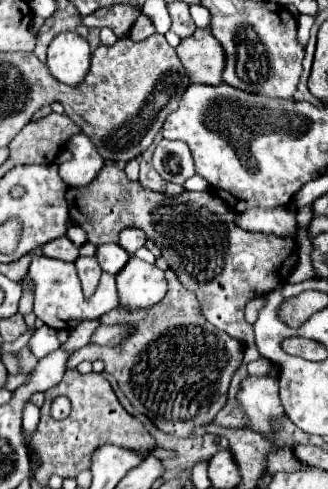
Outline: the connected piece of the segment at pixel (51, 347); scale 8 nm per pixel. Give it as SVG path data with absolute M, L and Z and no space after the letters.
M44 325L44 327L40 327L40 329L34 331L28 347L30 347L30 351L32 351L32 355L34 355L36 359L42 359L42 357L46 357L48 353L56 351L56 349L60 347L60 343L58 343L58 339L56 339L56 331Z

